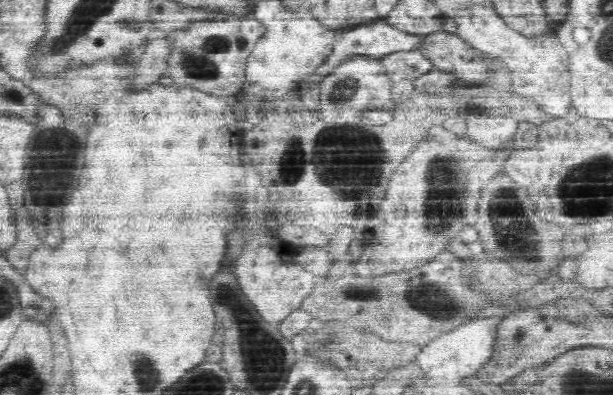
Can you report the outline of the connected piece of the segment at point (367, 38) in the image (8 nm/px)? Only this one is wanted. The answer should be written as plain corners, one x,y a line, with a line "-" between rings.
373,23
373,25
357,27
335,39
337,41
335,41
333,53
327,57
325,65
317,67
313,79
327,75
335,65
355,55
383,57
383,55
400,51
423,51
426,48
427,36
399,31
389,23

